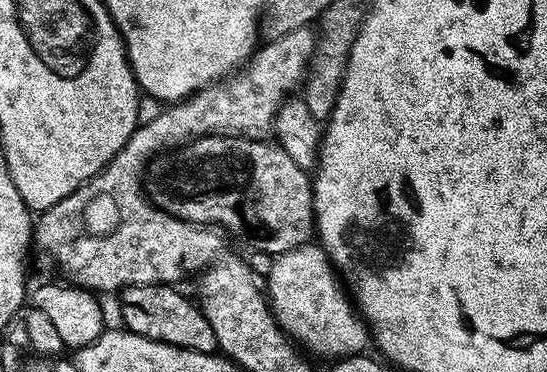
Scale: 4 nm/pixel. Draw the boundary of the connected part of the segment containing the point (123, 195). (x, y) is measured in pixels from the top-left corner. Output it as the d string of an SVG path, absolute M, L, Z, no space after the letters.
M310 27L281 34L281 38L266 41L234 74L202 88L186 100L164 107L167 109L157 113L148 124L140 123L129 142L125 142L123 149L98 174L86 180L77 190L73 190L69 198L61 198L61 202L57 202L52 208L46 208L34 221L33 244L37 252L39 248L41 255L48 256L68 276L64 276L68 281L99 294L111 291L114 293L129 286L175 286L180 283L178 280L191 275L194 277L204 268L210 268L224 255L223 247L226 246L228 237L223 229L185 222L152 204L145 191L145 169L160 154L174 150L197 136L266 137L272 131L275 115L283 101L294 93L291 91L295 87L296 91L304 83L307 65L315 55L316 43L316 33Z

